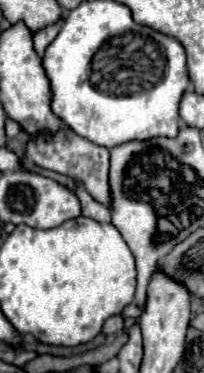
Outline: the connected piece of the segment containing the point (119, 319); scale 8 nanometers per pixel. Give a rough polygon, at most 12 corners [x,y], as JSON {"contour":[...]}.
{"contour":[[113,315],[105,321],[103,333],[115,333],[123,329],[123,315]]}

